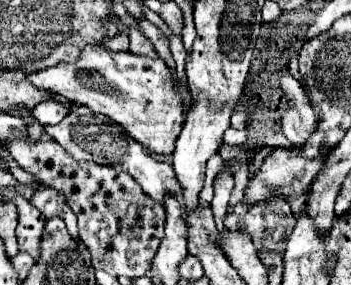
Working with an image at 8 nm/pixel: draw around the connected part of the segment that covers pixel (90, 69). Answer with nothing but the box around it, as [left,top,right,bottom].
[27,45,183,153]

